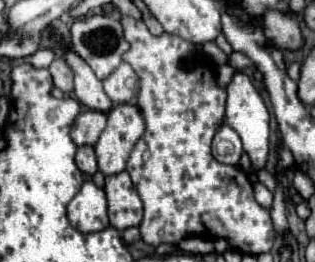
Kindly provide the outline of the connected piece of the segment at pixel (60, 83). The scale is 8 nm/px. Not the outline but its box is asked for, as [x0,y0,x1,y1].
[49,59,73,93]

